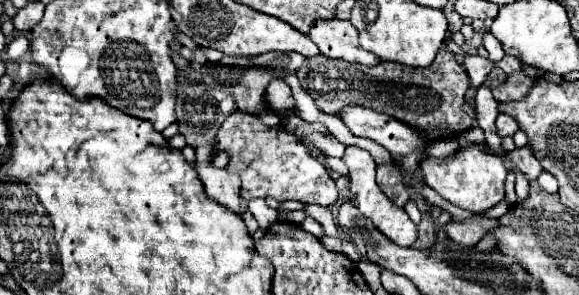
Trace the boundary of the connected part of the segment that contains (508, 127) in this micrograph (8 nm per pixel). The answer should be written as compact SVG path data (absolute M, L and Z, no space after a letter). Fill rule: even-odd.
M500 114L496 118L496 128L498 128L500 136L514 136L518 130L518 122L508 114Z

